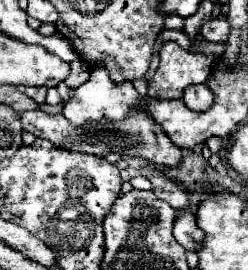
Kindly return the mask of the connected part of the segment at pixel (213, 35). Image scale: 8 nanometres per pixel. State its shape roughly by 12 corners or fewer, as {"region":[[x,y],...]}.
{"region":[[226,19],[204,23],[202,37],[226,43],[230,35]]}

